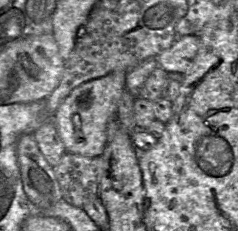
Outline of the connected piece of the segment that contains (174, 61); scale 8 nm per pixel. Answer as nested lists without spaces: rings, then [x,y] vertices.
[[[198,35],[178,36],[171,47],[156,56],[158,66],[166,72],[185,73],[192,65],[200,40]]]

